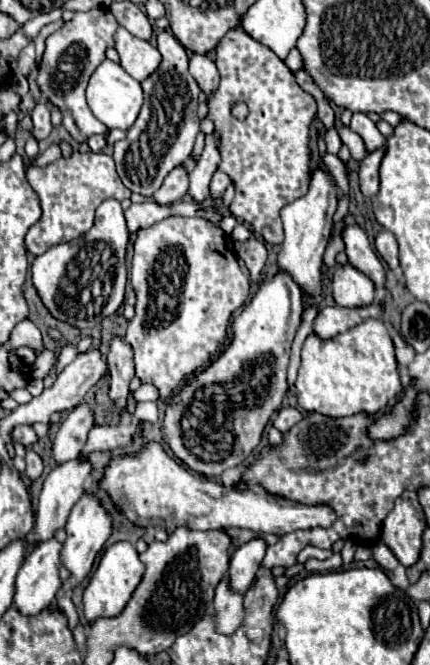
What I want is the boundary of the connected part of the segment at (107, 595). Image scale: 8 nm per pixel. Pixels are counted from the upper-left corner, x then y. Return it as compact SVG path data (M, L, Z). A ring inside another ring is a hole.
M129 541L113 543L109 549L105 549L97 571L89 579L89 585L83 591L83 605L85 605L85 619L91 623L99 617L113 617L123 611L127 601L131 599L133 591L137 589L139 581L145 575L145 565L141 563L135 547Z

